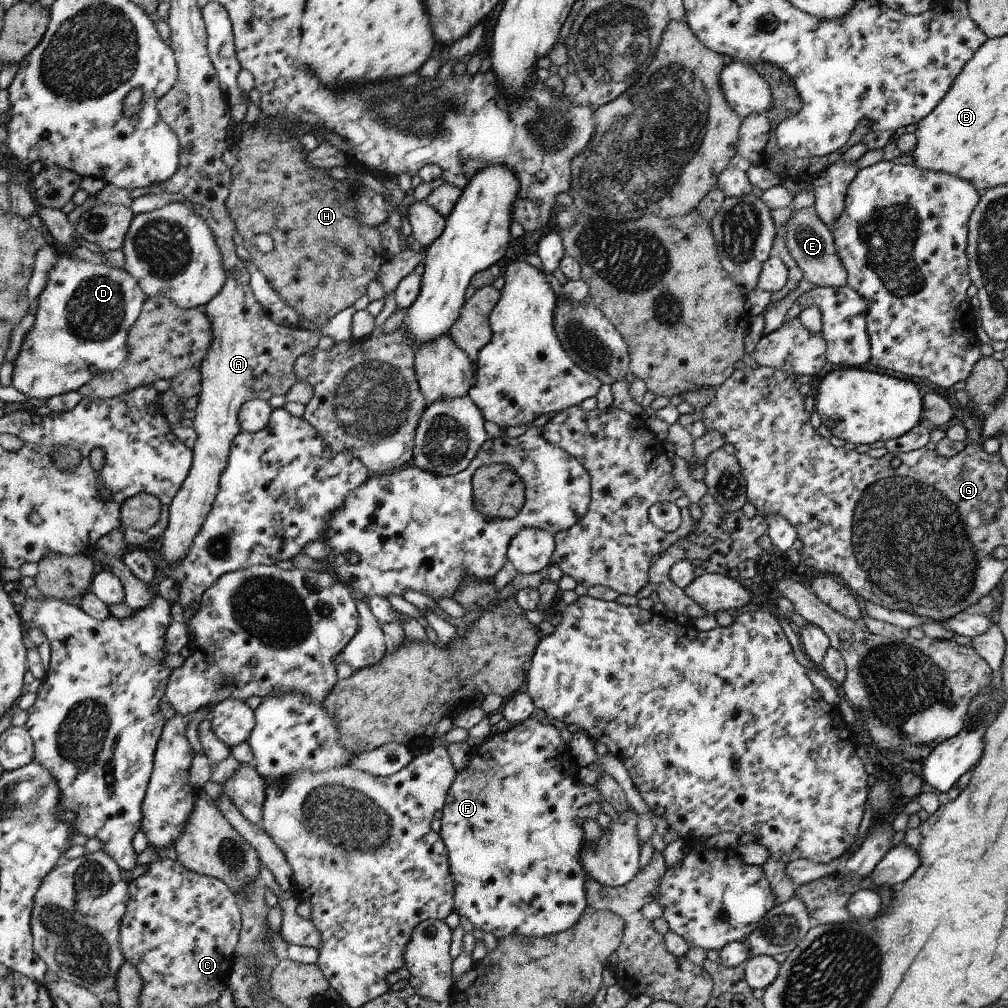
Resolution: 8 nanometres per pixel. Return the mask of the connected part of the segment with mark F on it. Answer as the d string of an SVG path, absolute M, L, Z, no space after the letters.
M530 717L526 722L514 725L506 732L490 734L482 744L472 749L468 766L457 772L455 782L442 806L443 815L439 834L443 837L446 845L450 872L454 876L454 884L456 884L456 892L454 892L456 910L454 912L459 916L466 916L474 927L480 928L484 932L492 932L498 939L514 934L528 938L543 937L565 931L579 921L588 906L586 891L588 876L580 864L580 853L584 848L582 823L586 818L595 818L597 814L600 814L600 800L604 798L595 784L584 786L583 783L576 784L572 778L566 778L564 756L568 756L568 748L562 742L562 738L560 738L554 725L545 720L539 721Z

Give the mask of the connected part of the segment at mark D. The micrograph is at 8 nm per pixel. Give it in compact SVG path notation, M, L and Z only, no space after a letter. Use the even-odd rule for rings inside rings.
M56 245L61 259L49 272L46 287L39 295L33 327L24 336L21 349L14 360L11 386L26 397L46 400L59 394L77 391L94 377L106 371L113 371L127 360L127 338L146 300L143 289L125 269L71 260L70 252Z

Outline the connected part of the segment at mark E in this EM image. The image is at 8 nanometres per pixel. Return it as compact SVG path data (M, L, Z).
M814 205L791 212L785 226L785 245L806 281L816 287L840 288L847 285L847 270L837 253L831 230L820 220Z

